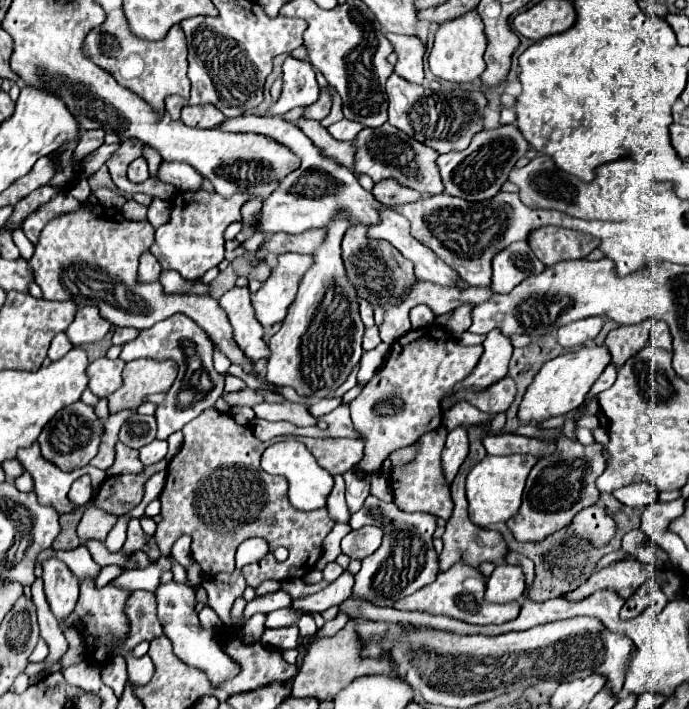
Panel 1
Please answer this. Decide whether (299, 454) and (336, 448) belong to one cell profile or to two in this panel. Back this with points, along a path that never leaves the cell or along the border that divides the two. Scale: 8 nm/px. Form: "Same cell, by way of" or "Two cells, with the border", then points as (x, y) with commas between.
Two cells, with the border (297, 437), (315, 456), (316, 462), (319, 462), (321, 467), (327, 469), (334, 476)

